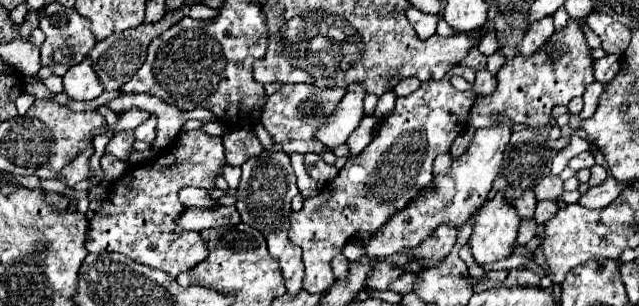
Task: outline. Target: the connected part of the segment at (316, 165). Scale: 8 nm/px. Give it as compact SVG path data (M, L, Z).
M305 154L305 170L317 184L329 184L337 176L337 168L325 164L325 160L319 154Z

